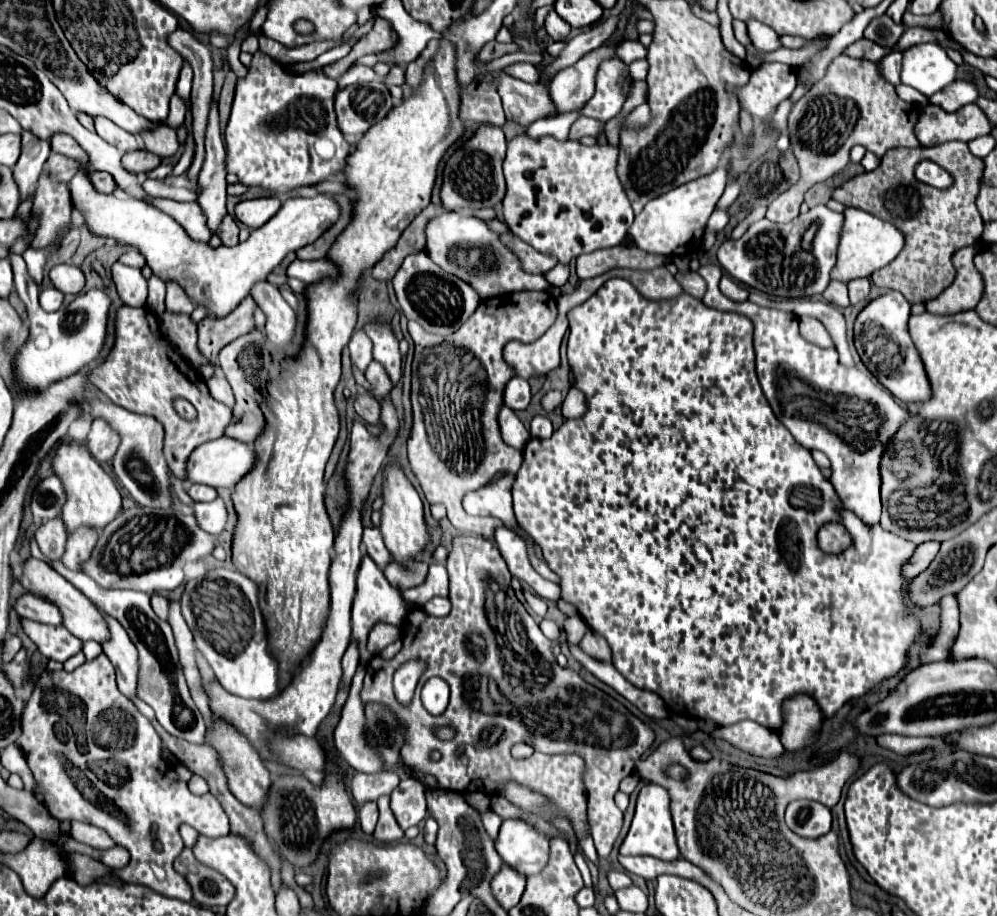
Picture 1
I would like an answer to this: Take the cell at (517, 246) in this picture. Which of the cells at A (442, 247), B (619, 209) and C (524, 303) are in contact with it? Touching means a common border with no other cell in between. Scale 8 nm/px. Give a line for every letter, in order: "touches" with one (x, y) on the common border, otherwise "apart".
A: touches (517, 257)
B: touches (530, 244)
C: apart

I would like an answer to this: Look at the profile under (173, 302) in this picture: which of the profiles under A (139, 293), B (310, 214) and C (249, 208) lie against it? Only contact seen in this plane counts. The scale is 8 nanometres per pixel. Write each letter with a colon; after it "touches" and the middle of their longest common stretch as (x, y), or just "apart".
A: apart
B: touches (183, 291)
C: apart

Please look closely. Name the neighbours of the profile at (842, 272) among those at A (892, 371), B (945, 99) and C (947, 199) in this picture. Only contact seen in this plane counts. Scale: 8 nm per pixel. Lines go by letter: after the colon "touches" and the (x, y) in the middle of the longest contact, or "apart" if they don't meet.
A: apart
B: apart
C: touches (886, 222)

